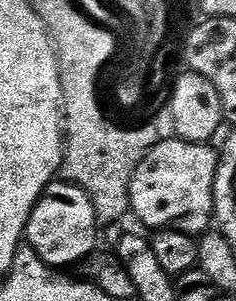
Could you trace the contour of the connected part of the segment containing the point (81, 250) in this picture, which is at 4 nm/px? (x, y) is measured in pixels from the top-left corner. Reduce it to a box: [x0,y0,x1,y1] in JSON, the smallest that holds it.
[25,180,99,268]

